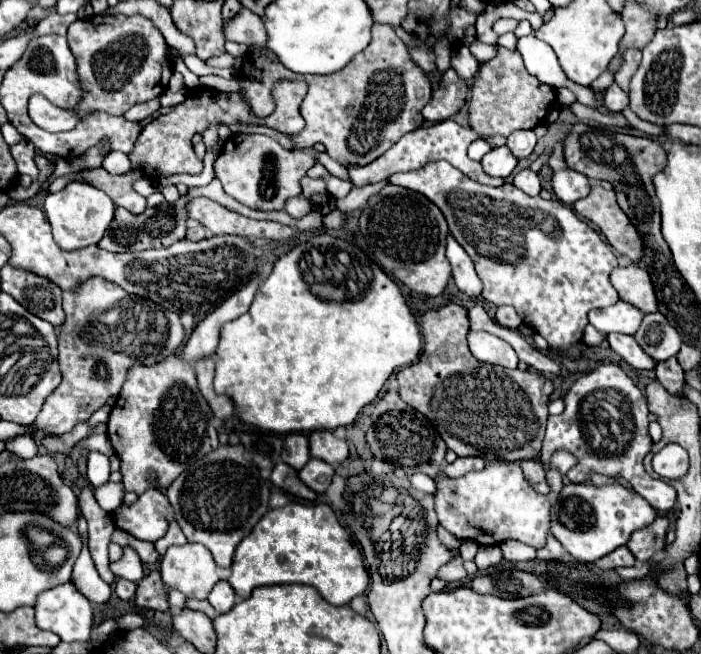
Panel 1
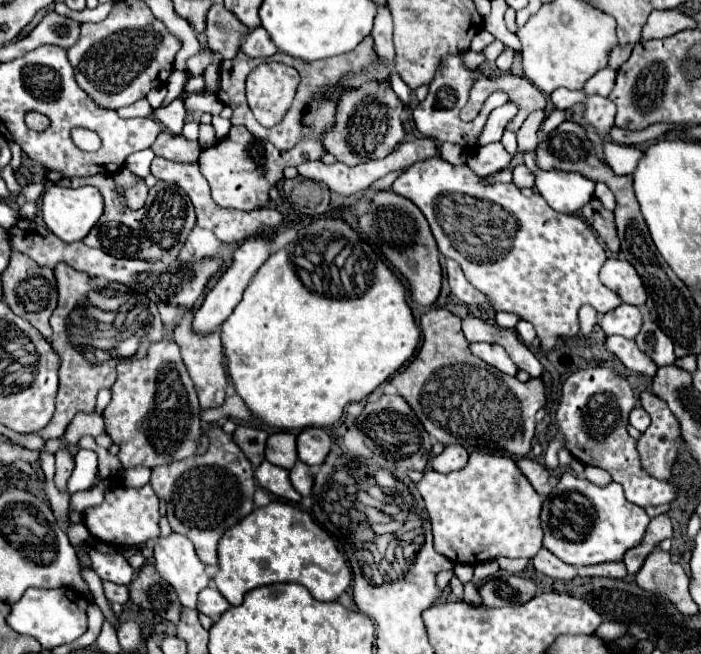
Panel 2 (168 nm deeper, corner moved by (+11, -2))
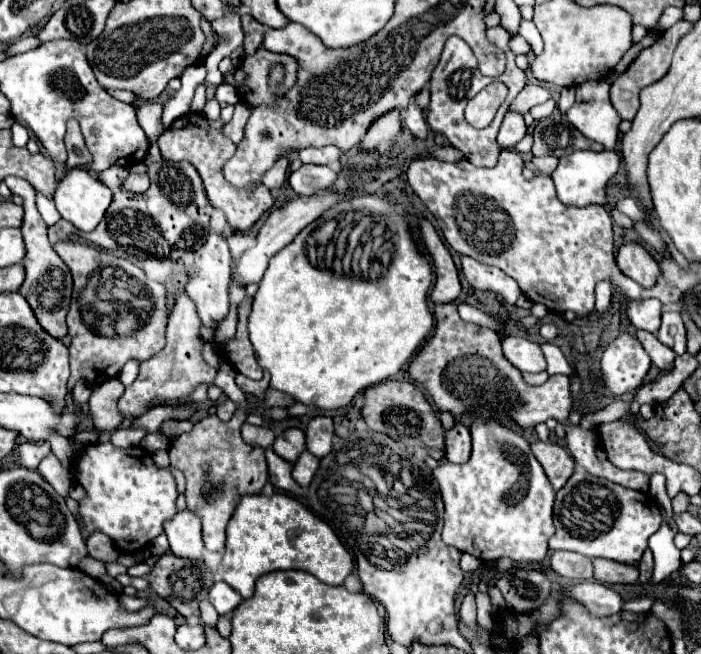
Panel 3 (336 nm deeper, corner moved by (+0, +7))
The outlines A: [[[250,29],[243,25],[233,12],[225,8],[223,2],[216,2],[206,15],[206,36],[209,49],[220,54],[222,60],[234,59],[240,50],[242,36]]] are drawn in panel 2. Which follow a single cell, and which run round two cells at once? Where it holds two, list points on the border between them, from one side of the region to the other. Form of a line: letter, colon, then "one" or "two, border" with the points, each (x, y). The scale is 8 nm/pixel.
A: one

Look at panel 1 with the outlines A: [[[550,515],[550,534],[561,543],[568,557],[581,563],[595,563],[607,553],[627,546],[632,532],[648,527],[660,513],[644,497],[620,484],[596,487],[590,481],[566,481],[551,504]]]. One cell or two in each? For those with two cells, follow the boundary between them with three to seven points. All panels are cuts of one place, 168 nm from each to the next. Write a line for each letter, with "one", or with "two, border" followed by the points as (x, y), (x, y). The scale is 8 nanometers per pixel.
A: one

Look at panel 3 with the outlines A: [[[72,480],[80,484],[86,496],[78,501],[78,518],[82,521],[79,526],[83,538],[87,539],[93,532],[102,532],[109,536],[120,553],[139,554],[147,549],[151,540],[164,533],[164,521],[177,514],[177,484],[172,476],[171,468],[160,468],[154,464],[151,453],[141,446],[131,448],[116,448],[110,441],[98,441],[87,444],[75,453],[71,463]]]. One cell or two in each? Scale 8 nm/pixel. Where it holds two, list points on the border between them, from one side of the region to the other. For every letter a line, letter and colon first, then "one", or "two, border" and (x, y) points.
A: one

